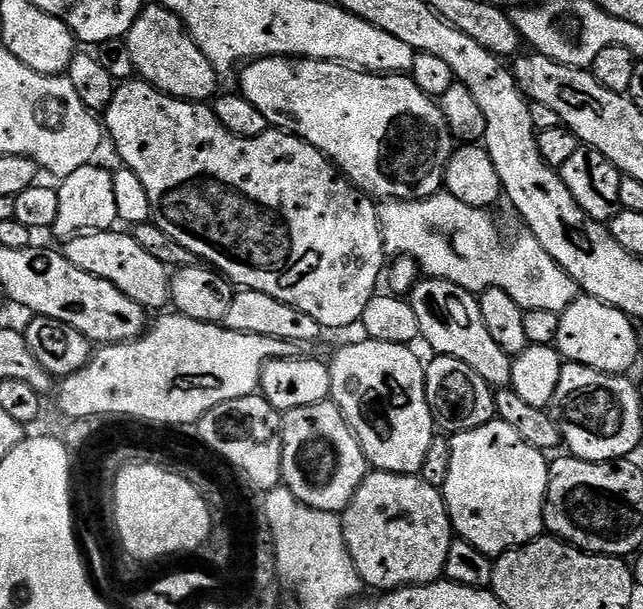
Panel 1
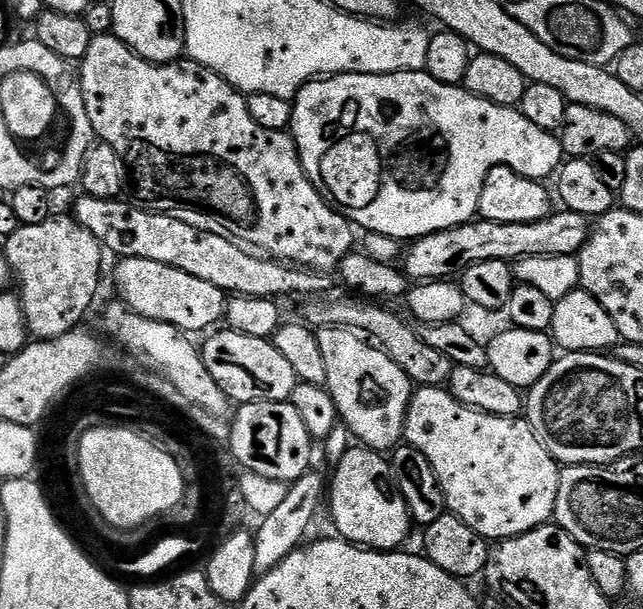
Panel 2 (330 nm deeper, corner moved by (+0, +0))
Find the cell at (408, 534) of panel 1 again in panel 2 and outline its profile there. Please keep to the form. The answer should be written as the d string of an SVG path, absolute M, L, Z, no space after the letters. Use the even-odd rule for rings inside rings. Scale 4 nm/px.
M363 446L349 447L340 465L330 478L332 520L341 537L349 544L371 548L374 552L395 552L403 549L414 521L392 475L391 463L381 453Z

